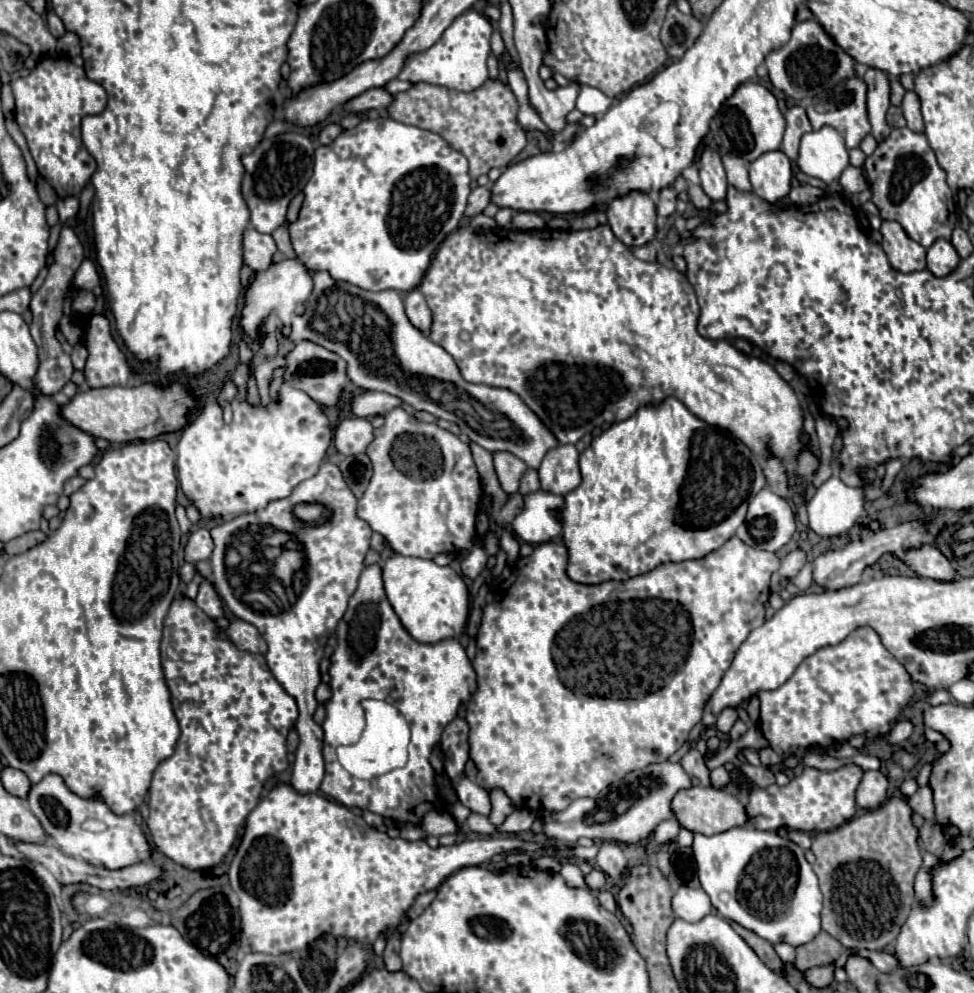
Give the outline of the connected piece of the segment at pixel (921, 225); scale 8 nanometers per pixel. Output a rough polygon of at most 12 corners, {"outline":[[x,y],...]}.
{"outline":[[925,133],[891,135],[863,171],[881,219],[925,249],[957,227]]}

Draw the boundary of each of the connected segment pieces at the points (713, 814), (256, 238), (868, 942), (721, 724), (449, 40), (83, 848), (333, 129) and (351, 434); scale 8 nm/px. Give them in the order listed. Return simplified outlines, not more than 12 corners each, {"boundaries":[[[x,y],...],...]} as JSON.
{"boundaries":[[[717,787],[681,789],[683,829],[713,835],[745,825],[741,799]],[[247,229],[243,263],[269,269],[277,247],[271,235]],[[905,797],[817,833],[823,929],[881,951],[921,869]],[[725,709],[717,717],[717,729],[727,735],[735,721],[737,711]],[[461,13],[407,57],[399,79],[475,91],[487,81],[491,21]],[[61,775],[31,787],[31,813],[67,855],[117,871],[155,847],[131,813],[75,795]],[[331,123],[319,133],[321,145],[331,145],[341,127]],[[345,419],[335,431],[343,455],[365,453],[373,439],[367,419]]]}

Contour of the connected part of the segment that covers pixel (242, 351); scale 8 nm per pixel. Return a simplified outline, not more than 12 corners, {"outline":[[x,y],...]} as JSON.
{"outline":[[244,341],[239,343],[241,362],[251,365],[247,401],[271,402],[269,385],[285,357],[257,359]]}

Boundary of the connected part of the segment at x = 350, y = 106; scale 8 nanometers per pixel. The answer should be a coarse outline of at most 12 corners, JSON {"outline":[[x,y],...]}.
{"outline":[[369,89],[353,97],[345,109],[355,113],[387,109],[395,95],[387,89]]}

